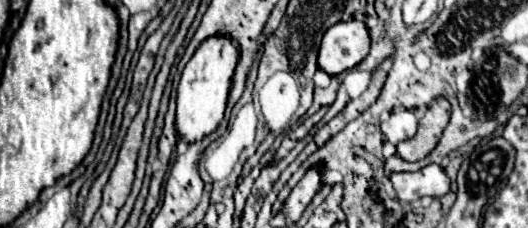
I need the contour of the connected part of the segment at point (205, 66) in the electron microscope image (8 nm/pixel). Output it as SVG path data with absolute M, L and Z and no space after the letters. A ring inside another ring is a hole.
M215 34L211 38L205 38L199 44L195 54L183 68L181 82L177 88L175 126L181 138L185 138L187 142L195 142L195 140L205 138L219 126L225 114L237 62L239 62L239 46L235 46L233 38L227 34Z

